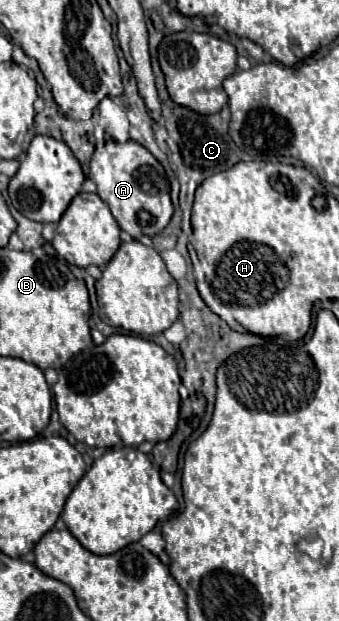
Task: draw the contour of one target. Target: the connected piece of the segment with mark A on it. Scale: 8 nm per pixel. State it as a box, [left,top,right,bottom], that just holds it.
[89,138,173,240]

